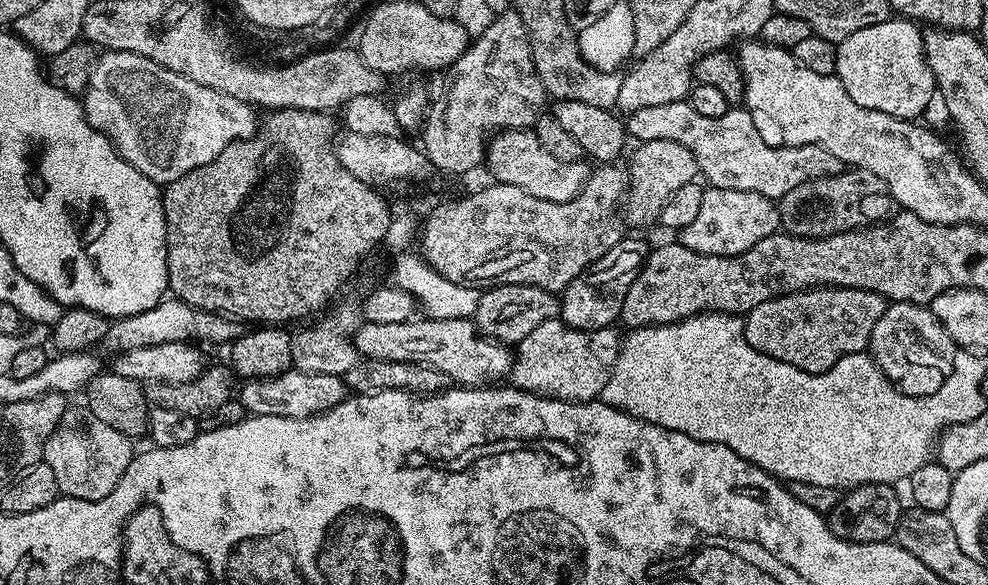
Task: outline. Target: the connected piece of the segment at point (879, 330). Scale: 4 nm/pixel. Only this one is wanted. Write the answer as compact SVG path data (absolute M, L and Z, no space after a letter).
M892 302L885 307L882 318L878 318L878 326L874 326L870 345L870 355L874 363L884 372L885 378L897 385L907 396L934 394L952 373L952 363L957 351L956 344L950 338L950 334L946 334L942 322L934 318L931 307L907 302Z

